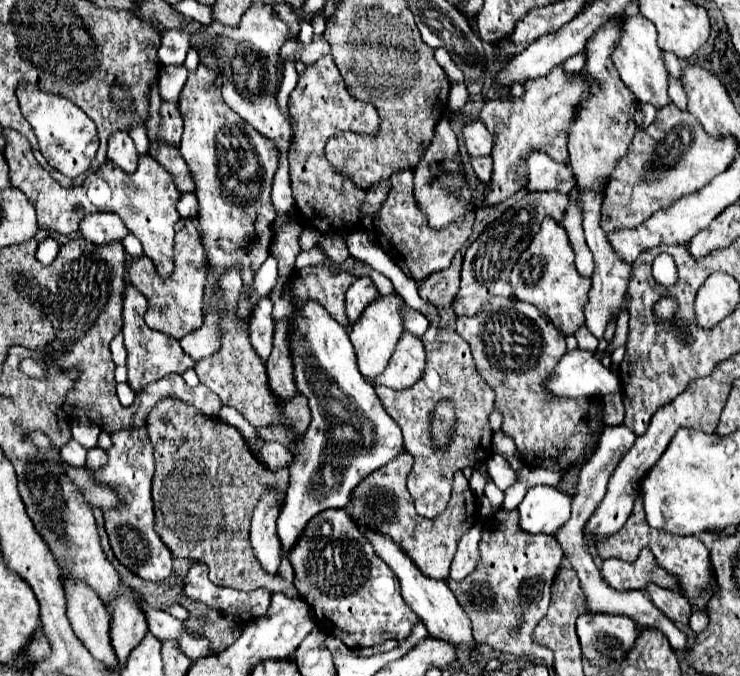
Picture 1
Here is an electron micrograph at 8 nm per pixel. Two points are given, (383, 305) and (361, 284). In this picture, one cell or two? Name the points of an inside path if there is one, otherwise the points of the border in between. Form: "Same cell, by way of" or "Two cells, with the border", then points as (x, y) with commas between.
Two cells, with the border (349, 328), (358, 321), (362, 312), (365, 312), (365, 309), (379, 295)

